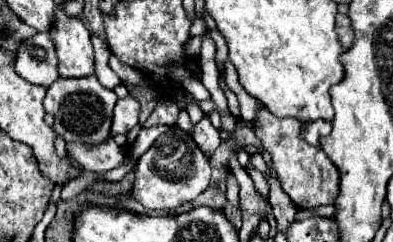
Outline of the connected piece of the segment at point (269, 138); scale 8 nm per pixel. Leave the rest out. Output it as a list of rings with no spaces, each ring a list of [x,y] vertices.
[[[258,103],[258,113],[254,119],[254,133],[260,139],[262,147],[272,157],[272,167],[282,183],[282,189],[294,201],[296,207],[312,209],[318,205],[332,205],[334,197],[338,197],[338,169],[322,149],[310,147],[300,139],[302,123],[294,117],[274,117],[262,103]]]

